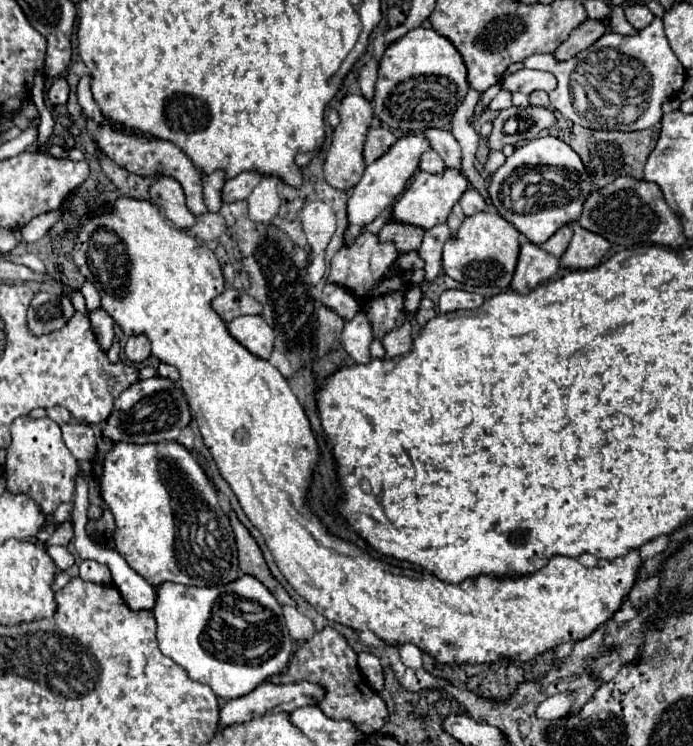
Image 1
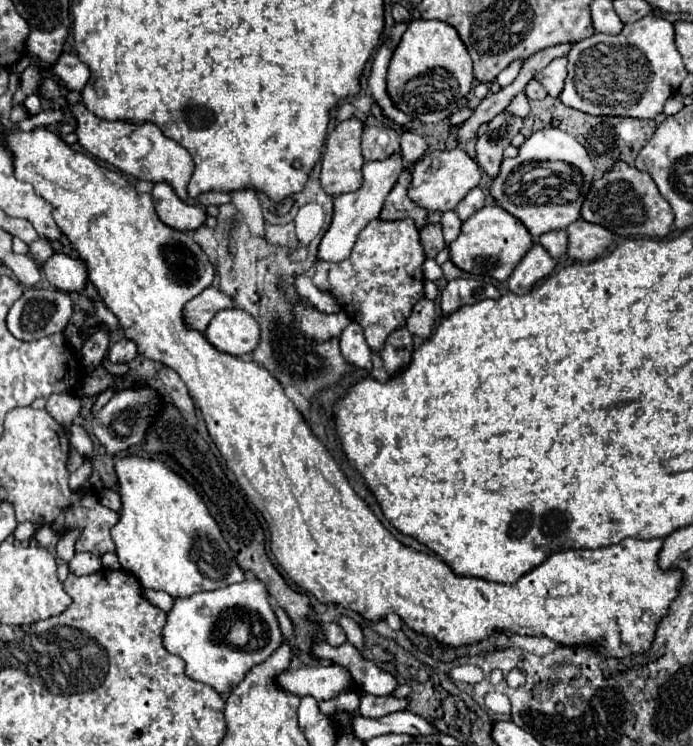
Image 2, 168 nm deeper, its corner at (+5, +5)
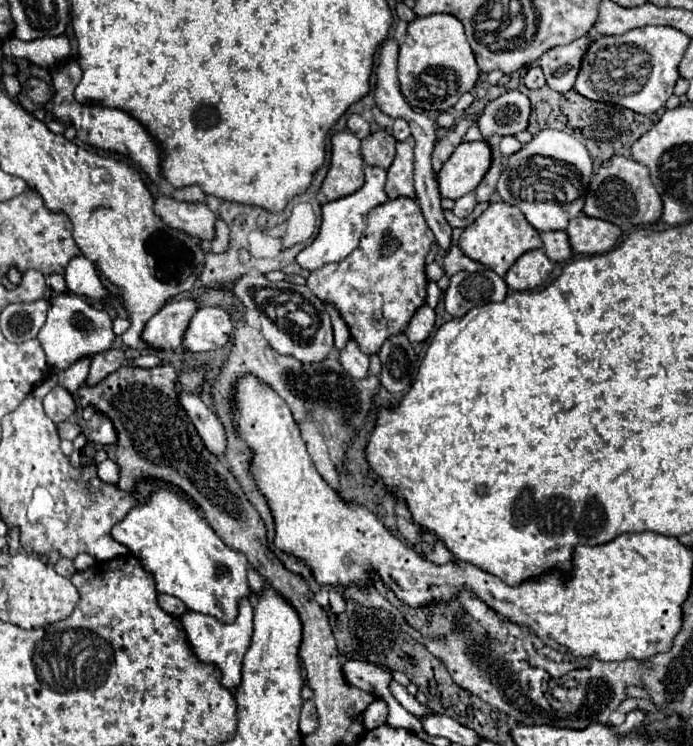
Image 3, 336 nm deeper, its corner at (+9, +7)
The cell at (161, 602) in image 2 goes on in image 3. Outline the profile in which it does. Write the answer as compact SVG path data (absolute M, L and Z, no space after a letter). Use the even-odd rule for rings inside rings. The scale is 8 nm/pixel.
M159 594L159 606L173 616L181 616L187 612L187 606L179 598L169 596L169 594Z

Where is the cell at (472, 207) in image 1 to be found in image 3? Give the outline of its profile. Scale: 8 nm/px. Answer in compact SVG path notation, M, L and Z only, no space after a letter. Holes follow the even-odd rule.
M469 192L469 194L465 194L461 200L455 202L455 206L453 206L453 214L455 214L457 218L467 218L467 216L473 212L475 204L477 204L475 194Z

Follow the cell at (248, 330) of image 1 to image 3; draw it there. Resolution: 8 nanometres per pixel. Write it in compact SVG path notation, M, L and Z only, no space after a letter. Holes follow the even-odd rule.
M199 308L183 334L183 348L189 352L217 350L229 342L233 322L223 308Z

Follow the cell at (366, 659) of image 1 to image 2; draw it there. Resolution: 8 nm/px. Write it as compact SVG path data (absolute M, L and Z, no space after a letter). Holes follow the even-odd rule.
M343 616L343 618L339 618L337 620L341 626L343 626L343 630L345 630L345 634L347 634L347 640L357 648L357 650L363 650L363 632L361 632L361 628L351 620L351 618L347 618L347 616Z

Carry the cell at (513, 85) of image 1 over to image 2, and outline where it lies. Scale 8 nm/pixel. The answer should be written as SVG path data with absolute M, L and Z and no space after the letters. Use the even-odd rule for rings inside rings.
M557 58L553 60L549 66L545 66L541 72L535 74L535 80L543 84L543 88L547 90L549 96L557 98L563 90L563 80L567 74L567 58Z

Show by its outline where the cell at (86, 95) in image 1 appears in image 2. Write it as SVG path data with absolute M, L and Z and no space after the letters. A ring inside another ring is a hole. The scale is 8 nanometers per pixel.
M61 54L61 58L51 68L51 72L59 76L69 90L75 92L81 92L81 88L85 88L87 80L91 78L89 68L75 54Z

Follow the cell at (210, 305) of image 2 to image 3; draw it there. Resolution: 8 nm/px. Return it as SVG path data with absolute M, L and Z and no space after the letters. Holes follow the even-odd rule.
M179 298L165 304L157 314L149 318L149 322L143 328L141 340L147 344L149 350L181 348L183 332L197 308L199 308L197 300L191 298Z

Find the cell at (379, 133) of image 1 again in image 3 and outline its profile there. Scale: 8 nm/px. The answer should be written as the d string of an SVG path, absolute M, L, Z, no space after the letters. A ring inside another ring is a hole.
M377 130L361 140L361 152L365 164L387 170L395 158L395 138L385 130Z

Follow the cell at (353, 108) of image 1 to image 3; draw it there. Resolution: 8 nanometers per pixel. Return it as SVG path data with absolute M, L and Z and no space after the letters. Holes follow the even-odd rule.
M333 134L331 138L331 168L325 176L325 182L317 194L321 204L339 200L357 192L365 178L363 178L363 156L359 138L355 134Z

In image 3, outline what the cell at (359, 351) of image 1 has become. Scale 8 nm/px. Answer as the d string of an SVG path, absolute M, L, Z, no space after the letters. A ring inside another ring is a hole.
M349 340L347 346L339 354L341 366L353 376L353 378L367 378L369 376L369 356L363 354L355 340Z

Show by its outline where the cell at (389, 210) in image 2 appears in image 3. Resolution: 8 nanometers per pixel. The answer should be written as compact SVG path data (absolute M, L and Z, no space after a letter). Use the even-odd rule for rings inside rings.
M409 136L407 140L401 140L395 144L397 146L397 156L387 170L387 186L385 192L389 198L415 198L415 188L413 188L413 146L415 140Z

